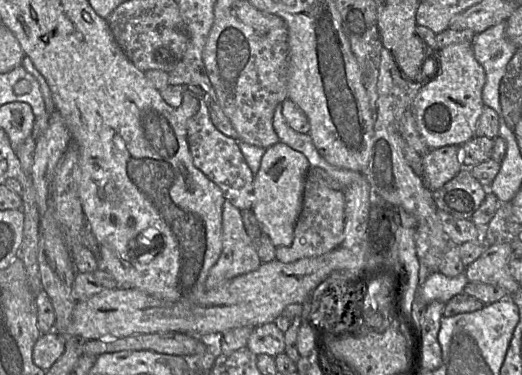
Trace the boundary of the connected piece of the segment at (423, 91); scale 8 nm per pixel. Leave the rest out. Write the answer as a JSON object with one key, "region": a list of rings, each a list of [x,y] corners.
{"region":[[[457,43],[457,44],[448,45],[438,51],[438,58],[439,58],[439,68],[438,66],[436,66],[436,60],[435,60],[435,67],[437,67],[437,70],[435,71],[434,75],[432,75],[432,79],[428,81],[420,89],[420,91],[418,92],[417,96],[413,101],[413,113],[417,122],[417,127],[418,127],[419,133],[421,134],[422,138],[424,139],[429,149],[439,148],[446,145],[462,145],[468,140],[470,140],[472,137],[474,137],[477,123],[479,121],[479,118],[485,106],[482,99],[482,89],[486,81],[486,73],[482,65],[476,60],[474,56],[472,44]]]}

